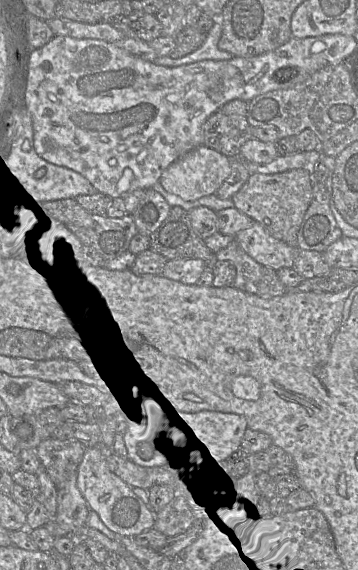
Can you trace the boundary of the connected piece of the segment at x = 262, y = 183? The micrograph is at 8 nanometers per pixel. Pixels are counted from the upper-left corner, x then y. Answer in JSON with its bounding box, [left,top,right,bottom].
[232,169,313,247]

